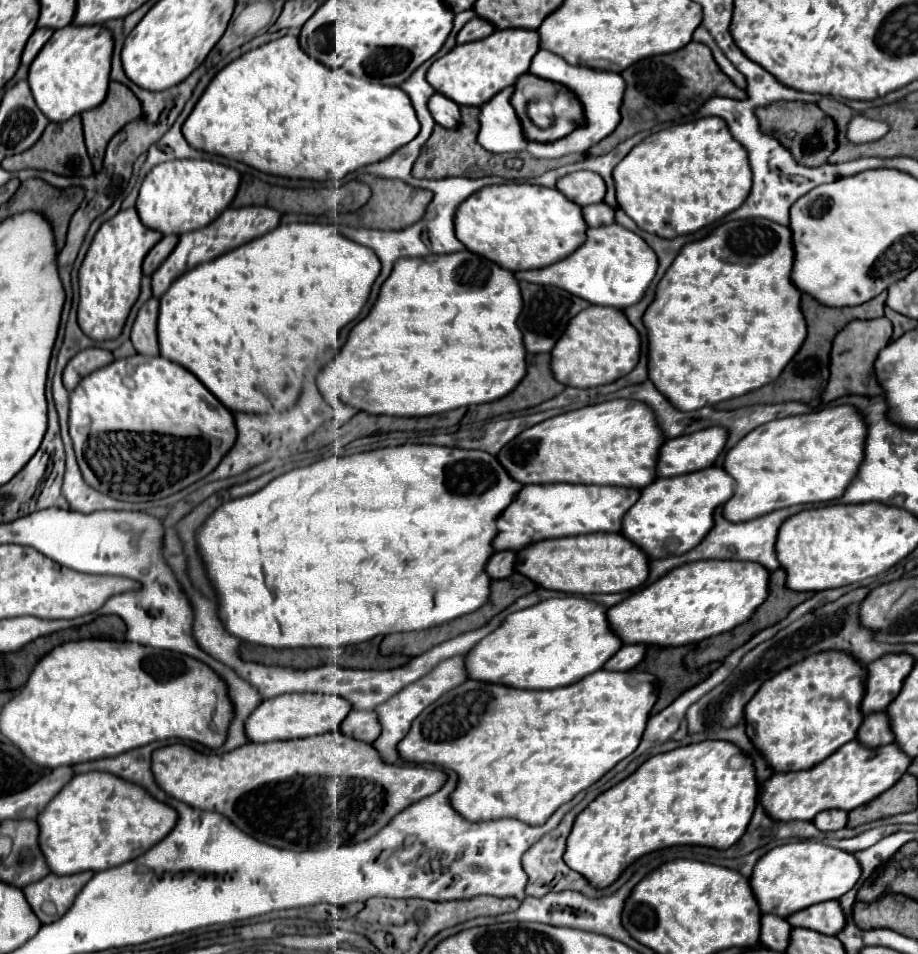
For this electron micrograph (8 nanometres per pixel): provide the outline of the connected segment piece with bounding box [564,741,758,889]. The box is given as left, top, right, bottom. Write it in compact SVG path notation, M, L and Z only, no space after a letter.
M700 741L658 753L644 761L630 777L598 795L576 817L572 833L568 837L564 861L572 865L574 871L582 873L594 887L602 889L616 881L622 869L634 859L662 847L706 845L714 849L728 849L744 835L748 821L756 809L756 799L758 781L754 761L732 741Z

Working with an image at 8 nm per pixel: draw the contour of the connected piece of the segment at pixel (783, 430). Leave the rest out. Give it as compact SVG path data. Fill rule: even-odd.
M838 405L838 407L826 407L818 413L796 415L784 421L770 421L768 425L762 425L760 429L748 433L748 437L744 437L744 441L732 447L724 459L724 469L734 479L736 485L734 495L722 507L724 519L744 523L762 517L766 513L772 513L776 509L840 499L848 483L856 475L858 465L862 463L864 457L864 435L866 435L864 425L866 423L862 421L862 417L856 413L854 407Z

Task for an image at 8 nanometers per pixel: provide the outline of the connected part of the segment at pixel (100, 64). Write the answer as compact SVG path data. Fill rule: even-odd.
M68 25L54 31L50 41L32 61L28 73L32 97L50 123L64 123L70 117L80 115L104 101L108 89L112 49L114 49L112 35L102 25L92 27Z

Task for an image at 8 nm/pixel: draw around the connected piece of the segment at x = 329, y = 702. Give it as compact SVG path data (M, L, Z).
M292 693L262 701L244 723L244 733L250 743L268 743L282 739L298 739L310 735L322 735L340 729L340 723L350 713L350 703L336 695L318 693Z

